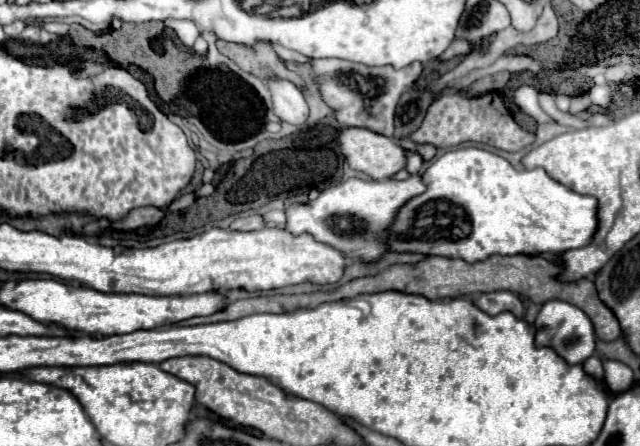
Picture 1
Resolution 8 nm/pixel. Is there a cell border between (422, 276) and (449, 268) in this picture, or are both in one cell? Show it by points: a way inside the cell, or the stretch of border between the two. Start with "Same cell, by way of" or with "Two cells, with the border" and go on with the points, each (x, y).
Same cell, by way of (435, 272)

